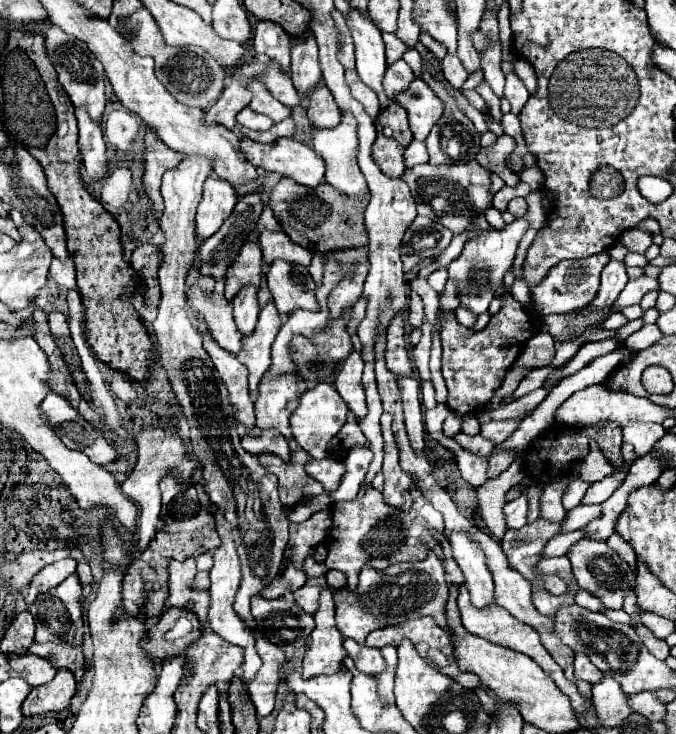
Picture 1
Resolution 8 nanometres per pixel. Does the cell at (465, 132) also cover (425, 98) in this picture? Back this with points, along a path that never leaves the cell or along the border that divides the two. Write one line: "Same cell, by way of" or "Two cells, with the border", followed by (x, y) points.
Two cells, with the border (422, 79), (424, 79), (426, 84), (430, 85), (430, 88), (444, 103), (444, 113), (440, 120), (438, 120), (438, 123), (432, 128), (425, 141)

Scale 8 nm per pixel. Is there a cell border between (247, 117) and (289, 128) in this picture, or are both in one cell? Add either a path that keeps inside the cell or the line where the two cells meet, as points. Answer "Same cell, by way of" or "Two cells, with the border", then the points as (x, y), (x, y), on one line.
Two cells, with the border (238, 127), (249, 128), (250, 130), (266, 131), (269, 130), (275, 123)

